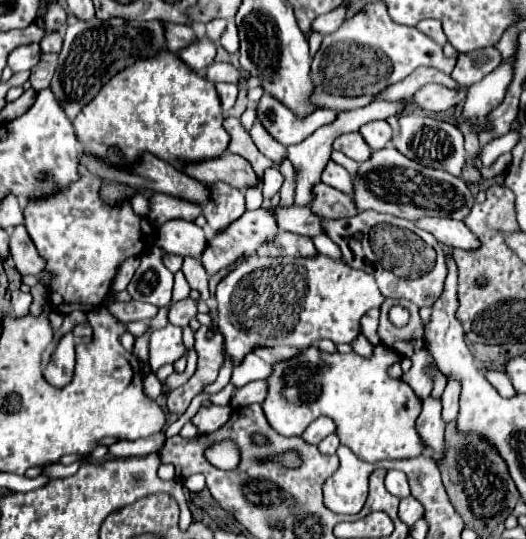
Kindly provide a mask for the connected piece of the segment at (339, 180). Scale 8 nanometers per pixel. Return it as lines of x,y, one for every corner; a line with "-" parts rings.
330,162
322,172
322,182
344,194
352,194
352,178
344,168
340,168
340,164

